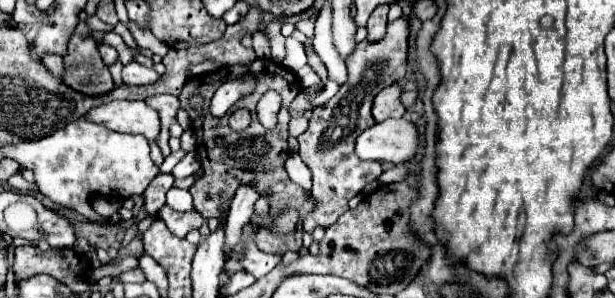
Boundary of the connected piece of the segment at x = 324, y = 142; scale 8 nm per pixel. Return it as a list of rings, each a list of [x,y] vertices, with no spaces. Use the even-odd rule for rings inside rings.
[[[399,18],[387,26],[387,34],[381,42],[359,42],[353,54],[347,58],[349,78],[341,86],[339,94],[331,98],[327,104],[317,106],[311,112],[309,128],[297,138],[299,140],[299,156],[313,172],[313,196],[317,200],[329,200],[333,210],[333,222],[349,210],[347,202],[357,196],[369,182],[381,176],[379,162],[365,162],[355,156],[355,138],[367,126],[373,126],[375,120],[371,116],[371,104],[375,94],[395,84],[405,76],[407,68],[407,36],[409,24],[407,18]]]

